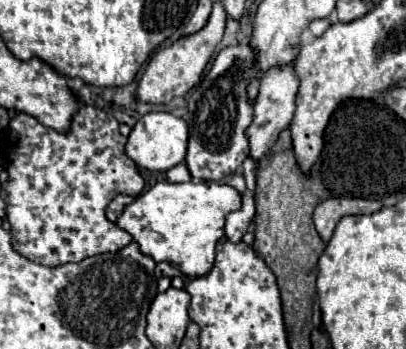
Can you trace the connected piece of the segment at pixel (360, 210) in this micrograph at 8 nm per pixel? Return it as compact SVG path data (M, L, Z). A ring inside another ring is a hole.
M328 198L314 210L314 226L324 242L334 234L334 226L348 214L372 214L382 208L380 200L368 198Z

